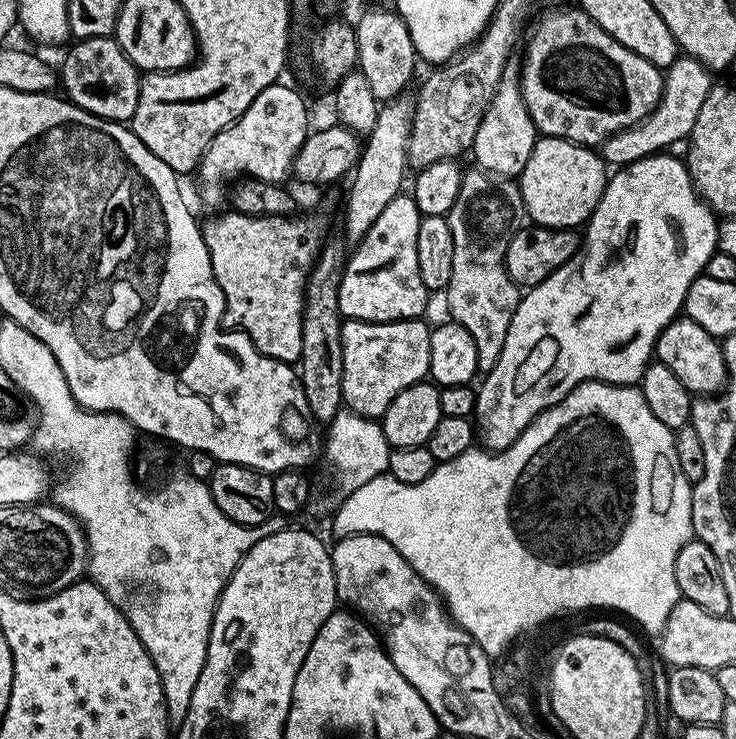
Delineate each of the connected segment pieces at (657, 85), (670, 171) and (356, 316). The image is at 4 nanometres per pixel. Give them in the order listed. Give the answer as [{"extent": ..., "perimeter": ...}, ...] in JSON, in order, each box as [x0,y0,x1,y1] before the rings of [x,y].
[{"extent":[520,6,663,146],"perimeter":[[[576,6],[548,12],[537,22],[520,64],[522,98],[537,133],[540,136],[573,140],[575,144],[585,146],[599,146],[615,132],[626,130],[646,118],[655,110],[663,88],[661,69],[634,54],[634,50],[622,46],[622,42],[606,34],[598,22],[591,20]]]},{"extent":[474,154,718,452],"perimeter":[[[657,154],[647,156],[633,164],[627,164],[624,168],[617,168],[609,175],[608,184],[604,188],[602,198],[598,206],[592,212],[592,217],[586,222],[582,232],[582,243],[579,252],[571,256],[569,260],[558,270],[554,270],[540,284],[527,289],[521,295],[520,305],[516,307],[514,318],[510,322],[510,330],[506,330],[506,343],[502,346],[502,354],[498,354],[498,362],[479,381],[476,393],[476,411],[474,413],[474,427],[478,437],[479,447],[489,452],[501,452],[506,450],[516,439],[523,434],[526,426],[538,418],[538,414],[545,412],[550,406],[562,402],[570,390],[574,390],[587,380],[603,380],[605,384],[618,384],[621,386],[639,385],[650,361],[656,351],[656,339],[662,334],[662,330],[671,320],[681,315],[684,299],[690,290],[690,286],[705,271],[707,263],[717,249],[717,225],[718,217],[696,193],[692,185],[692,179],[688,173],[688,165],[683,159],[672,154]]]},{"extent":[338,194,430,324],"perimeter":[[[401,194],[378,214],[374,226],[351,249],[340,274],[338,306],[341,317],[372,324],[423,317],[430,293],[418,274],[418,226],[420,211],[411,195]]]}]

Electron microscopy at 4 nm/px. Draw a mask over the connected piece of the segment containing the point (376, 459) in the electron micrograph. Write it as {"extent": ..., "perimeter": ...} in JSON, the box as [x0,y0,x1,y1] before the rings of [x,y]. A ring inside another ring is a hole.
{"extent":[322,410,393,494],"perimeter":[[[341,410],[326,426],[328,437],[322,440],[322,456],[332,463],[336,473],[332,480],[340,494],[358,490],[358,486],[366,486],[370,478],[378,478],[388,471],[390,454],[393,447],[388,443],[383,423],[379,419],[364,417],[349,410]]]}

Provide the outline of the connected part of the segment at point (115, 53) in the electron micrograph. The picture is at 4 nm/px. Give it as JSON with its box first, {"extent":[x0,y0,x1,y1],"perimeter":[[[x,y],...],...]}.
{"extent":[60,37,141,121],"perimeter":[[[113,37],[84,39],[74,46],[60,69],[60,84],[62,88],[64,86],[65,97],[85,112],[104,120],[131,121],[140,93],[141,73],[136,65],[130,62]]]}

